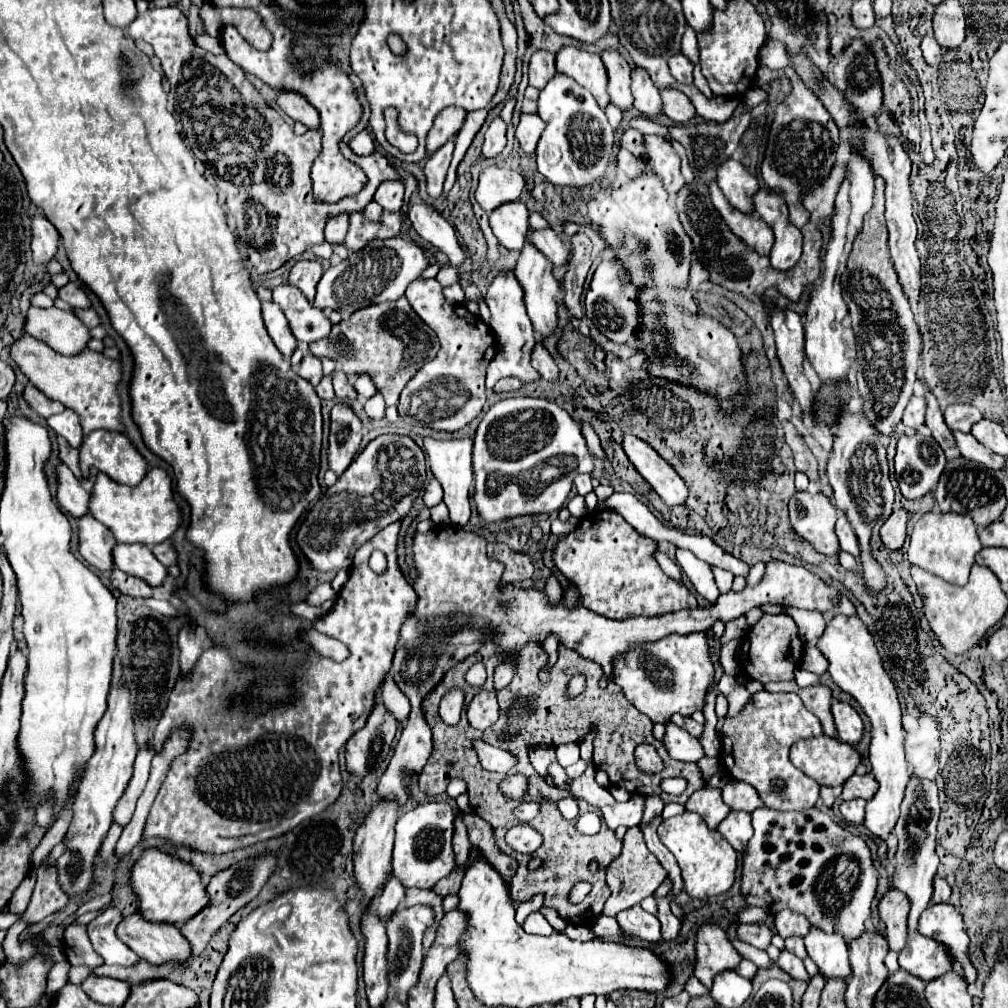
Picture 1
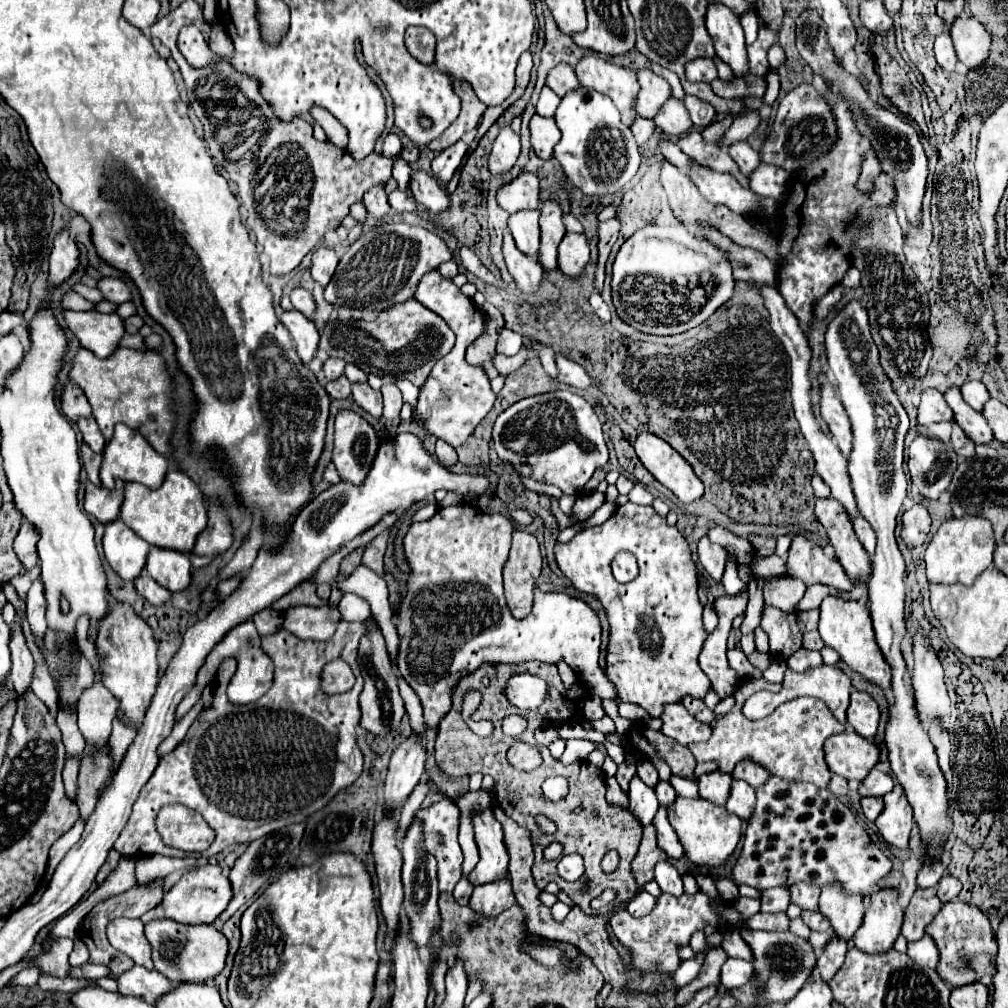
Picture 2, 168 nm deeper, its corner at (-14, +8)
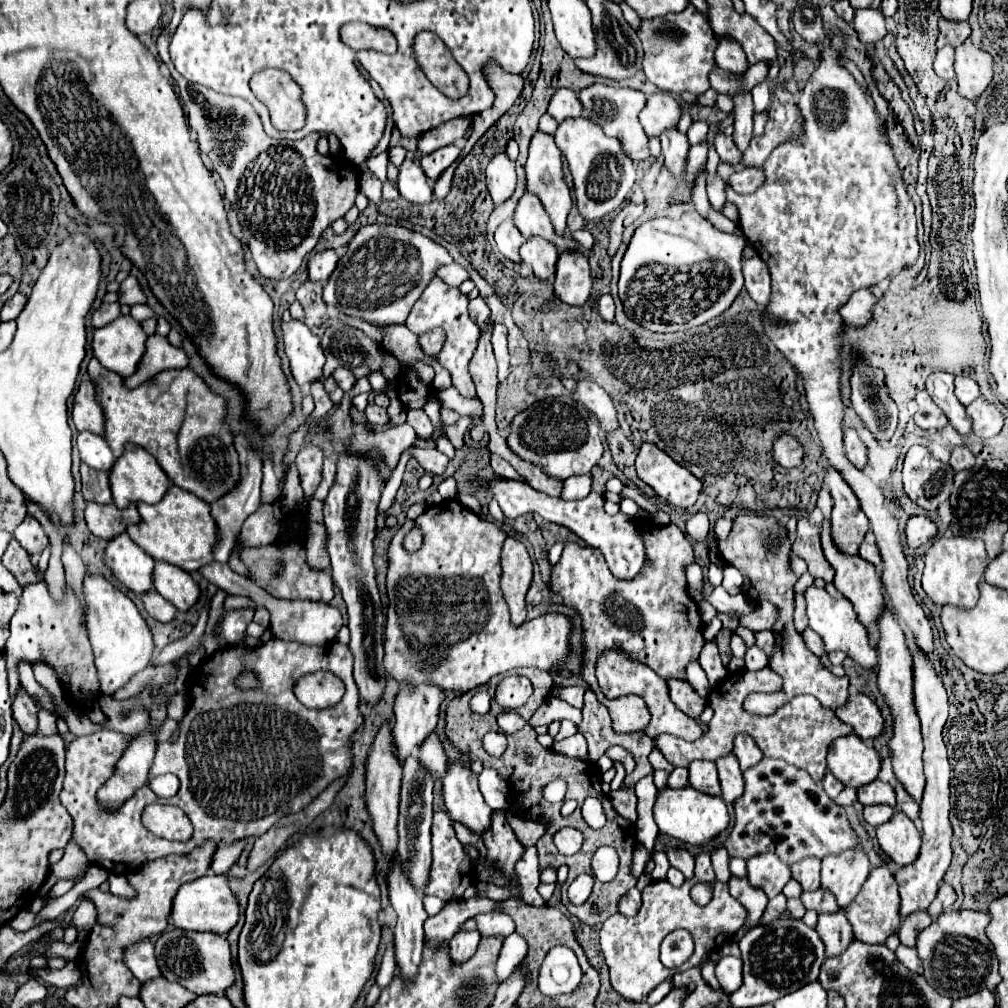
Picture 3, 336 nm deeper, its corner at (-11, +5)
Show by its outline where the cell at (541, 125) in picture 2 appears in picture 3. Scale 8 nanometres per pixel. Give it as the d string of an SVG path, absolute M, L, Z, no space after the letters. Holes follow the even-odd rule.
M537 132L533 136L531 146L529 146L529 158L527 158L527 164L525 164L525 178L527 178L525 190L529 190L529 194L535 194L541 200L541 204L547 210L555 230L565 232L565 220L567 220L567 214L569 214L573 202L571 202L569 186L565 184L565 176L563 176L561 150L557 148L553 136L543 134L543 132Z

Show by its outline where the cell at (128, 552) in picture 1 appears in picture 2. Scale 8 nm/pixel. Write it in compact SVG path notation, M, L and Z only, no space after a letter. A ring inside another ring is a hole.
M150 547L146 567L154 581L158 581L168 591L180 591L190 583L190 559L184 553L172 549Z

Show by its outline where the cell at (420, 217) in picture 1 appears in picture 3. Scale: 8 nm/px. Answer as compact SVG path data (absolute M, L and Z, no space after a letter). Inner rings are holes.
M403 160L399 168L397 188L401 196L413 204L427 204L433 200L433 190L427 184L427 176L413 160Z

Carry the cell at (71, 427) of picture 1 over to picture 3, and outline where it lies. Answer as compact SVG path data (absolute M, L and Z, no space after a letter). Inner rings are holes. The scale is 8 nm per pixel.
M81 432L77 438L77 446L79 446L81 462L85 462L87 466L91 466L95 470L103 470L103 472L109 472L113 468L115 456L103 436L97 436L91 432Z

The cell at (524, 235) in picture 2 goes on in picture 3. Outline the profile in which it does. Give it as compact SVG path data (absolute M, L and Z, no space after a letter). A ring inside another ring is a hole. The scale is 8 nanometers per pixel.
M533 238L521 246L521 260L525 264L531 264L533 274L539 280L549 280L549 278L555 278L555 266L559 260L559 252L551 242Z

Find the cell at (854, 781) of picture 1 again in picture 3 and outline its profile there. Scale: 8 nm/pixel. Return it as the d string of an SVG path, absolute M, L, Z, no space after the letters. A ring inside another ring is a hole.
M873 780L871 784L865 784L857 790L859 802L863 806L875 806L875 804L889 804L891 808L897 808L895 804L895 790L891 784L885 784L881 780Z

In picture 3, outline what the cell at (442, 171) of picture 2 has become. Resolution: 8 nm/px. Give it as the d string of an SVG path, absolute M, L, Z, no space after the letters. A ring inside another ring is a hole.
M445 146L437 152L431 152L429 156L423 156L421 158L421 168L423 168L429 184L433 184L441 176L441 172L449 164L453 164L457 158L459 158L459 150L455 146Z

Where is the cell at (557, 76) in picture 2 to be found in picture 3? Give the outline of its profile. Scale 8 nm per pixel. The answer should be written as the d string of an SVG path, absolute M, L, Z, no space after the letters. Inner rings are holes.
M561 88L559 92L555 92L555 96L551 98L551 104L549 104L549 114L561 122L561 120L567 120L567 118L577 118L581 116L583 112L583 106L577 98L575 92L569 92L567 88Z

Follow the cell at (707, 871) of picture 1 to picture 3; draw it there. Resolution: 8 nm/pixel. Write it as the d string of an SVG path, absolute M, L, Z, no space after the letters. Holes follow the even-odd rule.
M693 786L685 788L661 788L657 792L657 800L653 806L653 818L663 834L669 834L681 842L689 844L703 844L715 838L719 832L723 832L729 824L729 814L725 800L721 796L705 796L697 792Z

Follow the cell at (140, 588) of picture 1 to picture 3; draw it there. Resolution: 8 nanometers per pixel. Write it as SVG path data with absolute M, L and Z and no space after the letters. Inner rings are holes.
M149 590L145 596L141 596L145 610L151 618L159 620L159 622L171 622L177 614L177 608L173 608L173 604L169 604L161 594L157 594L155 590Z

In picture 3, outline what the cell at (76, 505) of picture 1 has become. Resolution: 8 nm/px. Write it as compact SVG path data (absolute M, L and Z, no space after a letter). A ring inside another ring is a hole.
M89 502L85 508L85 522L91 534L111 540L113 536L119 536L127 530L127 526L139 522L139 512L135 506L129 506L125 510L119 510L113 504L95 504Z

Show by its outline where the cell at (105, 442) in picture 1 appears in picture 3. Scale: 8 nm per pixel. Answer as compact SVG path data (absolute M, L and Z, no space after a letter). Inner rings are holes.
M135 444L125 446L123 456L117 458L115 466L109 472L109 480L111 480L113 504L117 508L127 508L129 504L135 504L135 502L157 504L171 486L171 480L165 476L163 468L157 464L157 460L153 460L153 456L149 456L149 452L145 452L141 446L135 446Z

